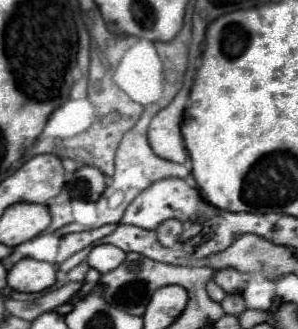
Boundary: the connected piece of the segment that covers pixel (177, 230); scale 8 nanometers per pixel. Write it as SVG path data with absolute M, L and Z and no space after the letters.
M166 220L156 228L158 242L162 246L174 246L182 240L182 222L178 220Z

